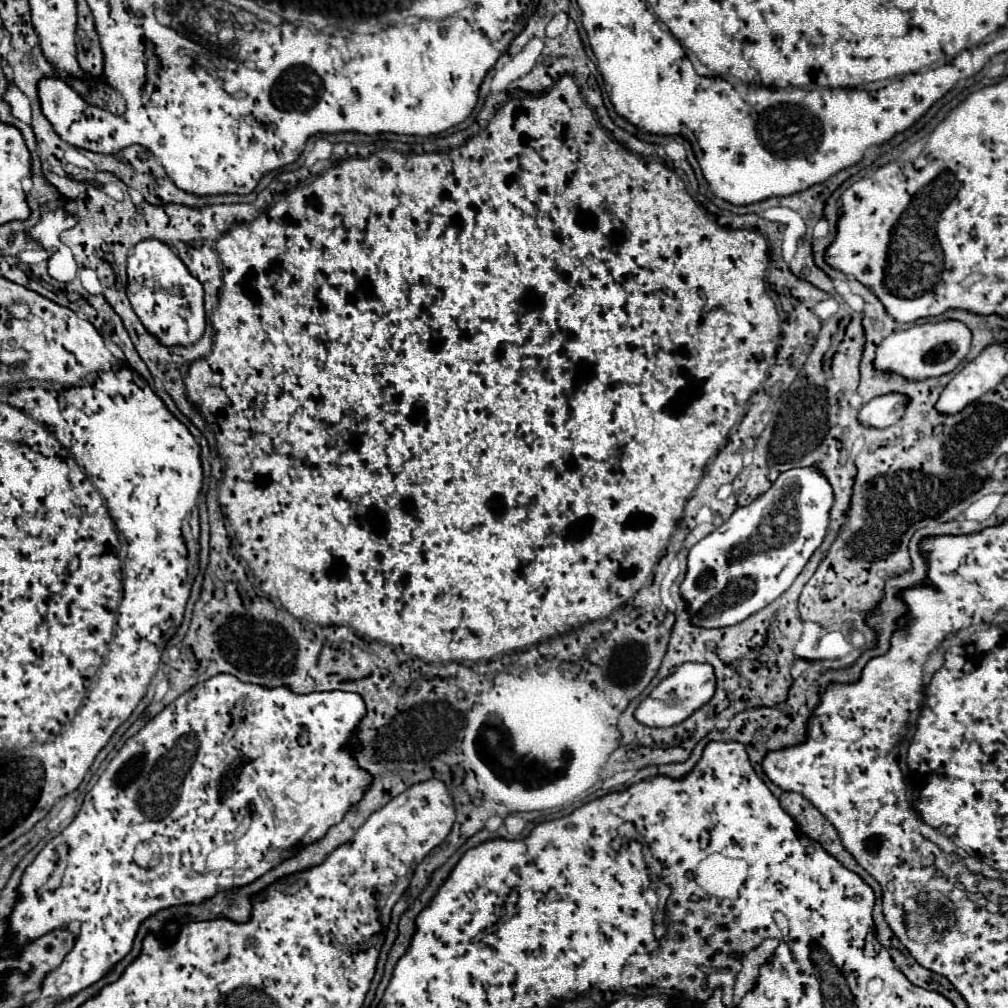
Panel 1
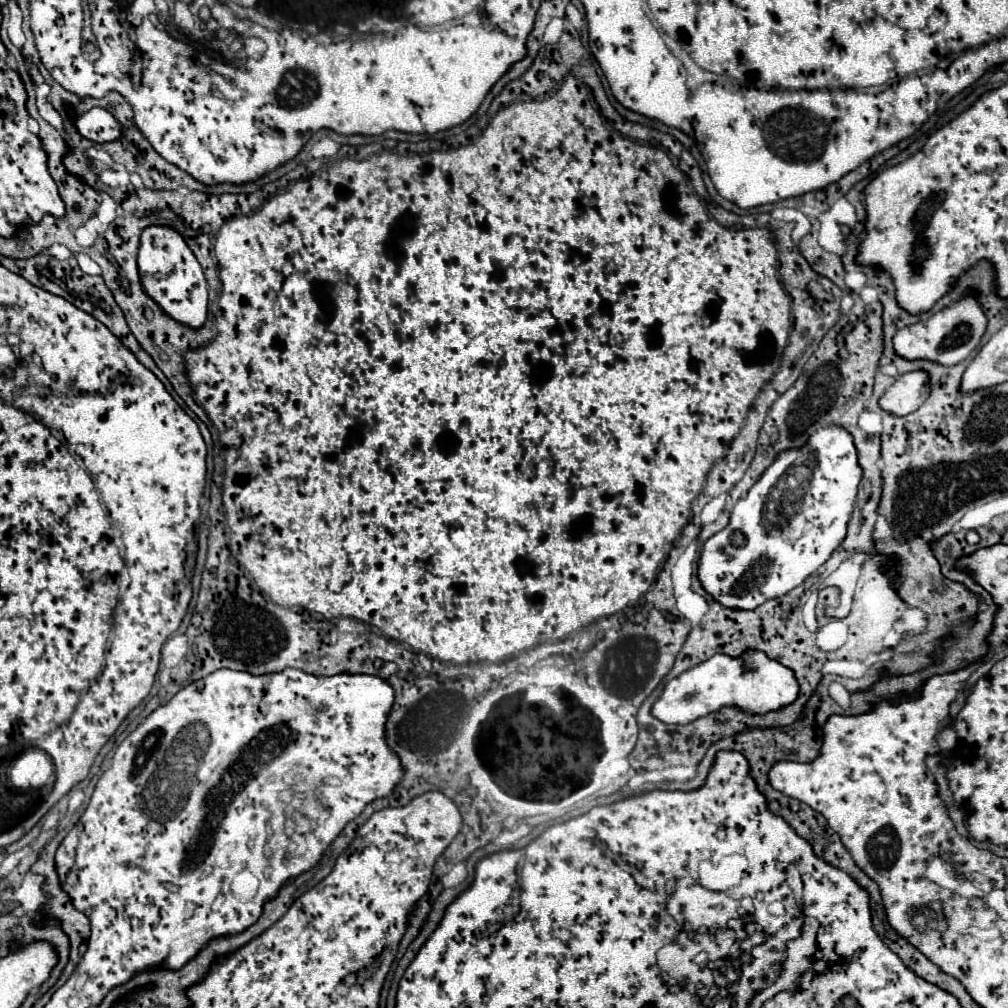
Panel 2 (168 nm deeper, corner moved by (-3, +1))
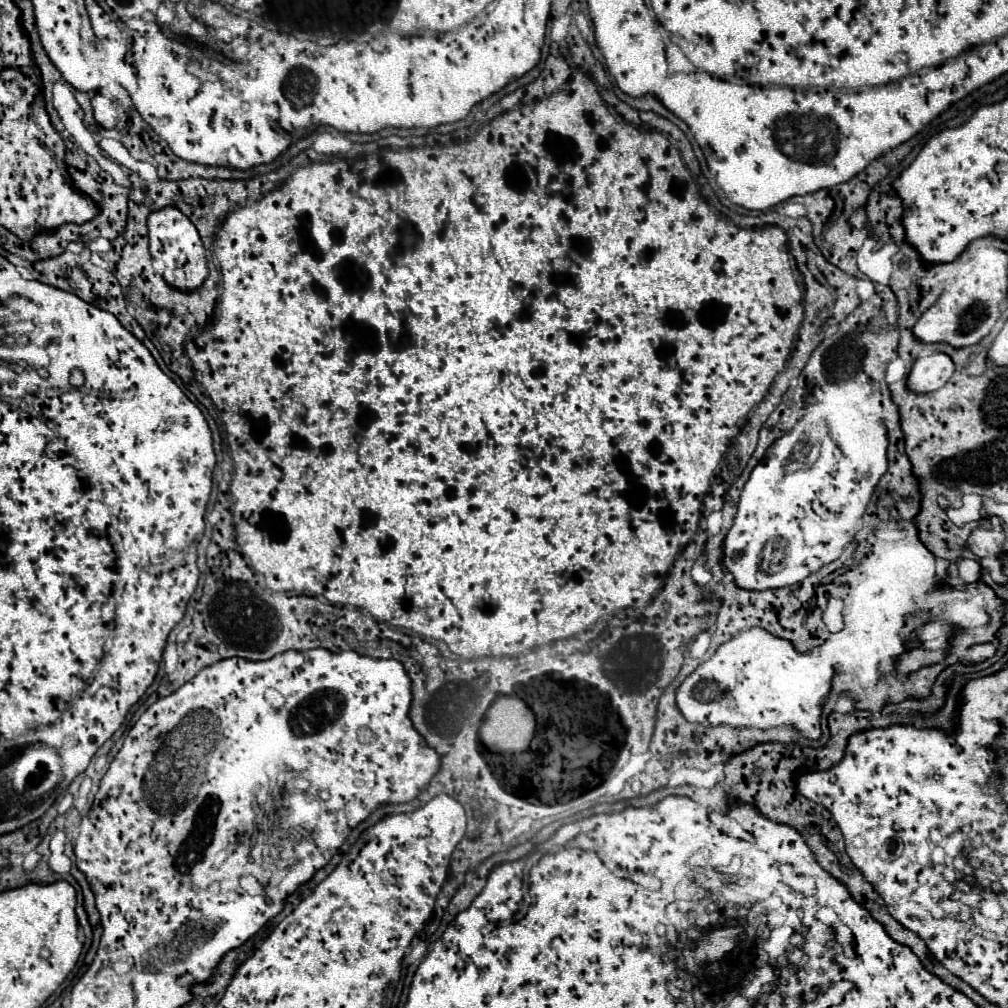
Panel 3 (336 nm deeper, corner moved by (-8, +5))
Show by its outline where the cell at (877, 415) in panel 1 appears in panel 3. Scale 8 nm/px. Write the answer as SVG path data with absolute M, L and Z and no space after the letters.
M932 353L914 361L908 375L908 389L914 393L936 391L952 377L952 373L954 361L946 353Z

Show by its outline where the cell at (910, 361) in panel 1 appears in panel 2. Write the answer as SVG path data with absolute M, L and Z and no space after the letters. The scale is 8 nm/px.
M965 297L953 303L951 307L931 315L925 321L899 329L893 337L893 349L895 349L895 355L909 361L927 359L939 365L957 365L963 359L967 359L967 355L979 345L979 339L985 333L985 327L987 327L987 317L981 305L973 297Z

